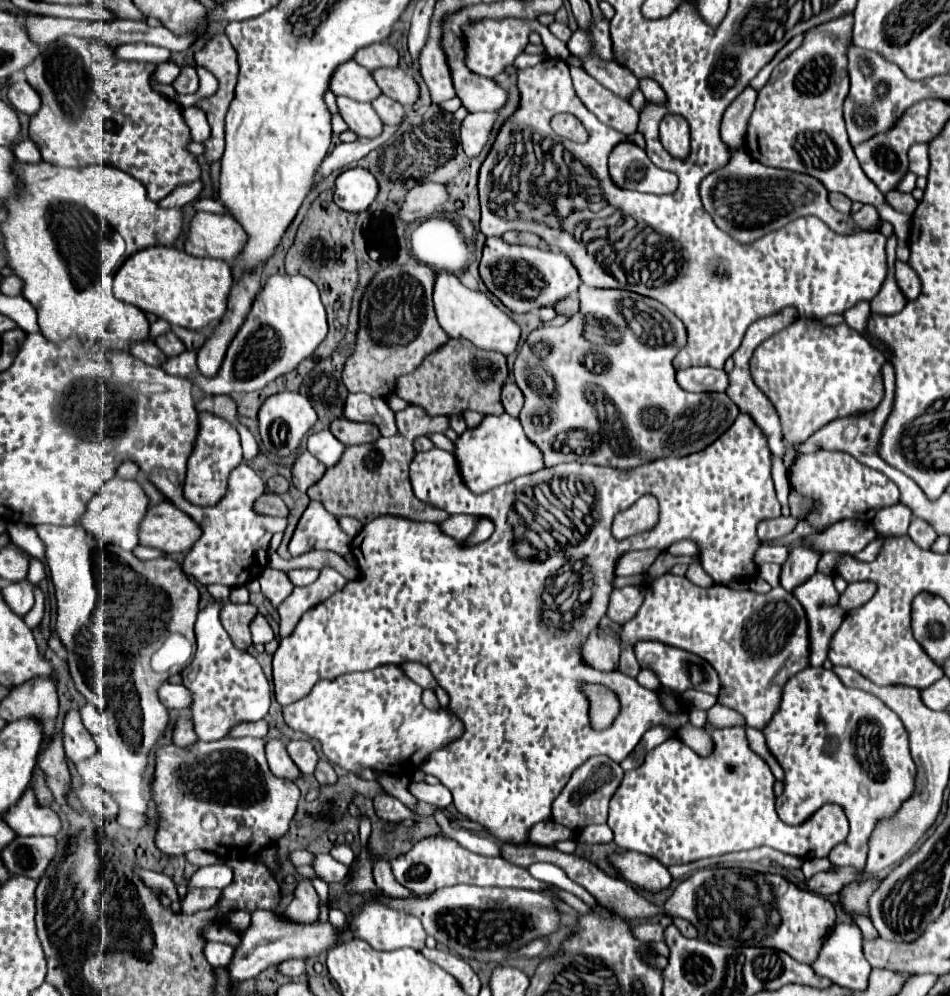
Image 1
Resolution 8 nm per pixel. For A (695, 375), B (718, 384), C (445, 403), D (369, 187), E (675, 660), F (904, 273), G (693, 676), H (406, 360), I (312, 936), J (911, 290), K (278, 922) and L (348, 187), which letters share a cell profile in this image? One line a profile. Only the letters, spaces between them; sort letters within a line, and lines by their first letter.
A B
C
D L
E G
F J
H
I K

